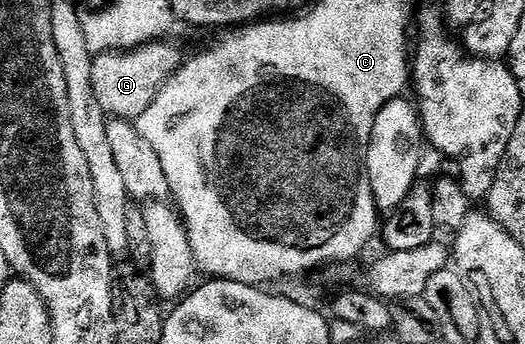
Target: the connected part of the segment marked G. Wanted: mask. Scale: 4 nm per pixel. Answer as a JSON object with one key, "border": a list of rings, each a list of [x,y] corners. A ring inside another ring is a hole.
{"border":[[[150,42],[130,47],[128,50],[114,50],[94,55],[91,66],[91,86],[95,89],[95,98],[99,98],[99,106],[105,112],[106,117],[136,122],[140,116],[147,114],[159,90],[183,62],[180,50],[169,43],[173,42]]]}

